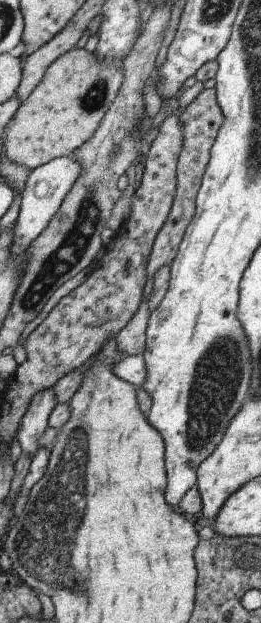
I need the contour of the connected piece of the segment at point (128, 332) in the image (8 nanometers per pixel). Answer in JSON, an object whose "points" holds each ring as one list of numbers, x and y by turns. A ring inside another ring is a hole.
{"points":[[148,298,143,299,128,325,116,336,116,347,123,356,143,354,146,349,146,330,150,308]]}

